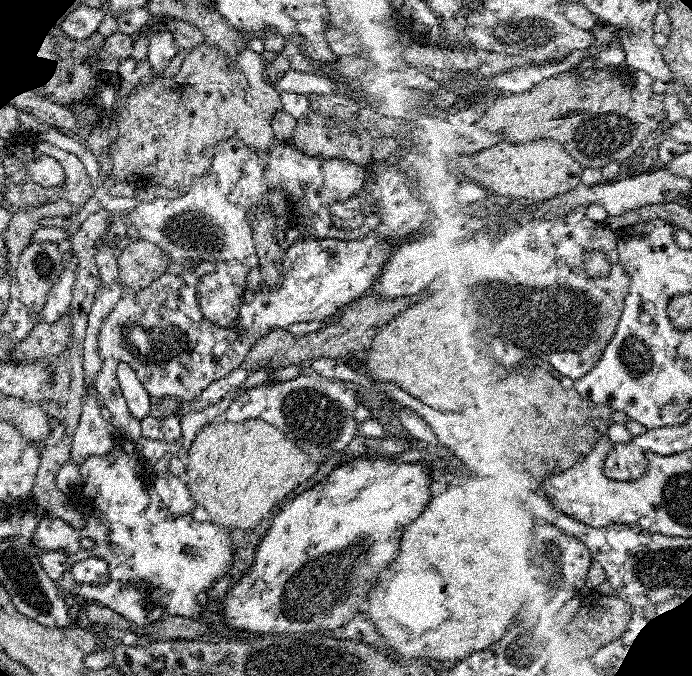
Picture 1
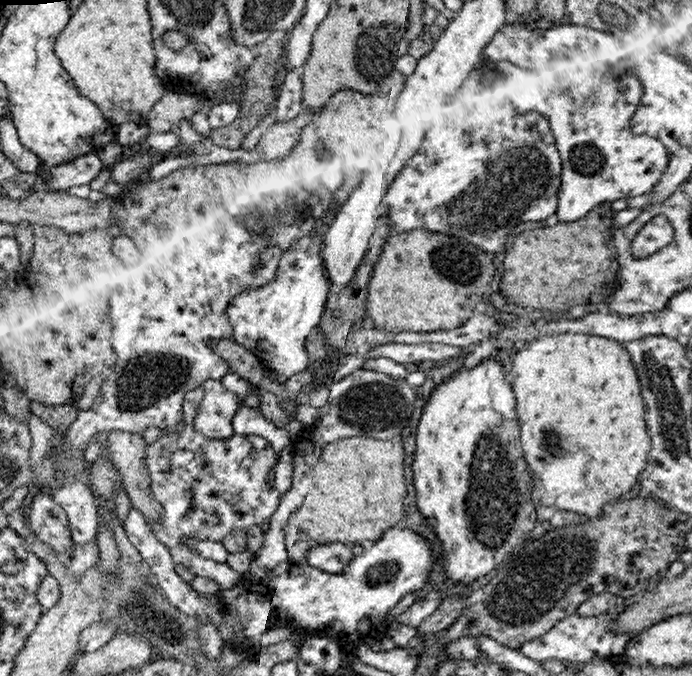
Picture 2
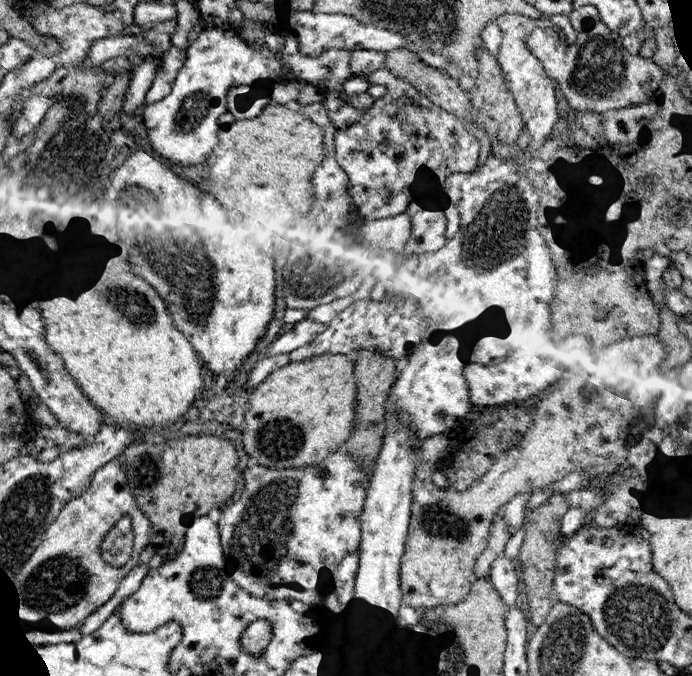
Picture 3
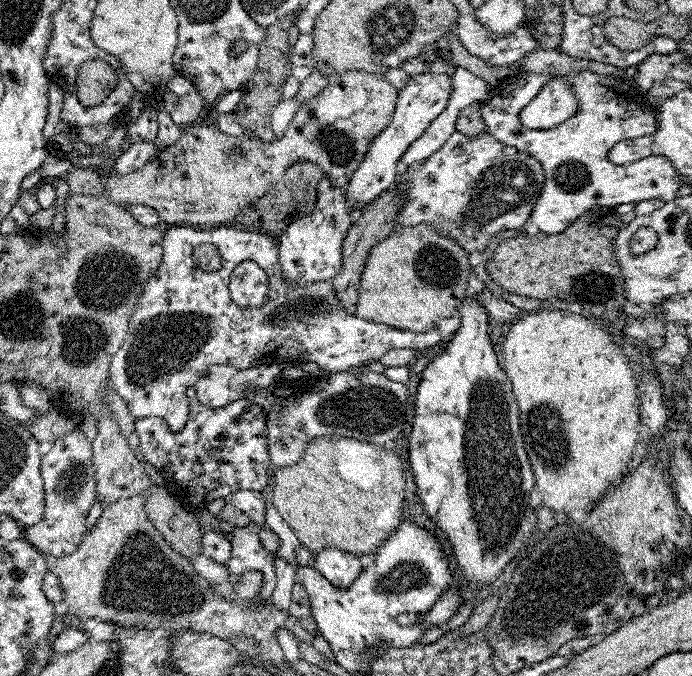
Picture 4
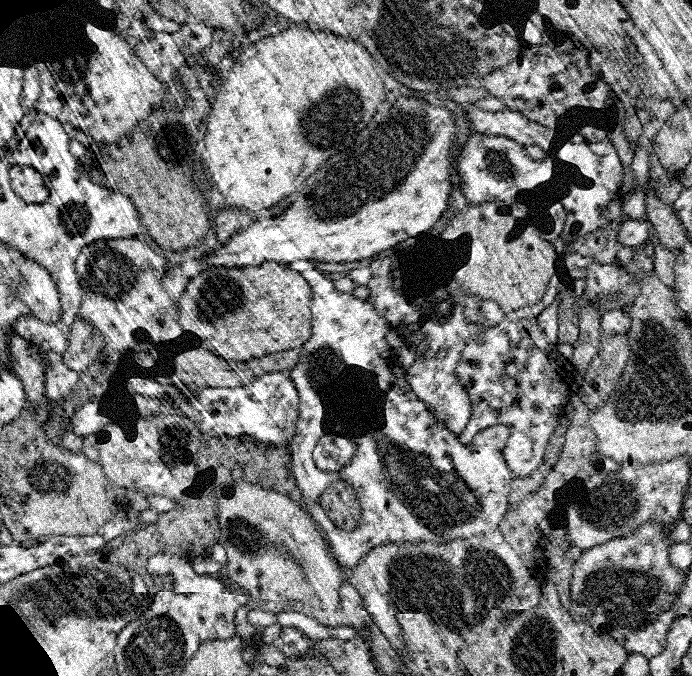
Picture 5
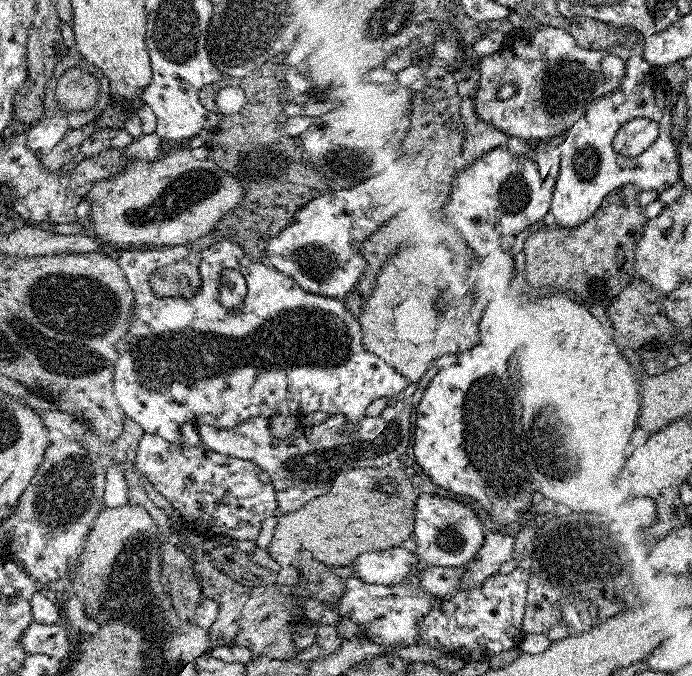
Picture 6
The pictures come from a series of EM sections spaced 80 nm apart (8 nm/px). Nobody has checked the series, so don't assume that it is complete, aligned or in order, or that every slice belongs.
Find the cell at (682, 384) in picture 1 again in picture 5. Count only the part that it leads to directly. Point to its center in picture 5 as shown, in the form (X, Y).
(76, 210)

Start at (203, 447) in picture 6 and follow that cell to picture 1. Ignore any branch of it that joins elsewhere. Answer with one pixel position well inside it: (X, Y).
(166, 339)

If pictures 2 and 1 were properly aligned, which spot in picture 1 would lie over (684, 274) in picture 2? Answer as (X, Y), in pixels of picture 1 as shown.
(635, 517)

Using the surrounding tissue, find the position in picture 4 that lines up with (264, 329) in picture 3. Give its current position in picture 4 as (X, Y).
(431, 374)

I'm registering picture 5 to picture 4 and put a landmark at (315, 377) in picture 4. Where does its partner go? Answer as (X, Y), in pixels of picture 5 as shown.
(403, 331)

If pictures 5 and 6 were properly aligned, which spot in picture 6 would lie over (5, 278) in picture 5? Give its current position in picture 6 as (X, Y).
(561, 93)

